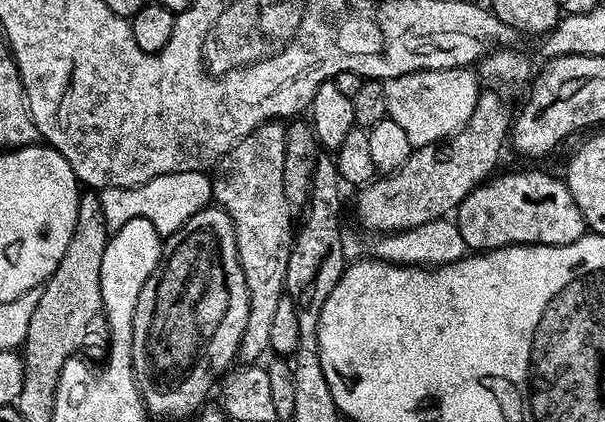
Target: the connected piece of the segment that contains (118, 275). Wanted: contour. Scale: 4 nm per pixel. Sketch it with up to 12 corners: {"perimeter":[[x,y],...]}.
{"perimeter":[[152,222],[110,235],[101,296],[119,346],[135,330],[141,292],[163,258]]}

